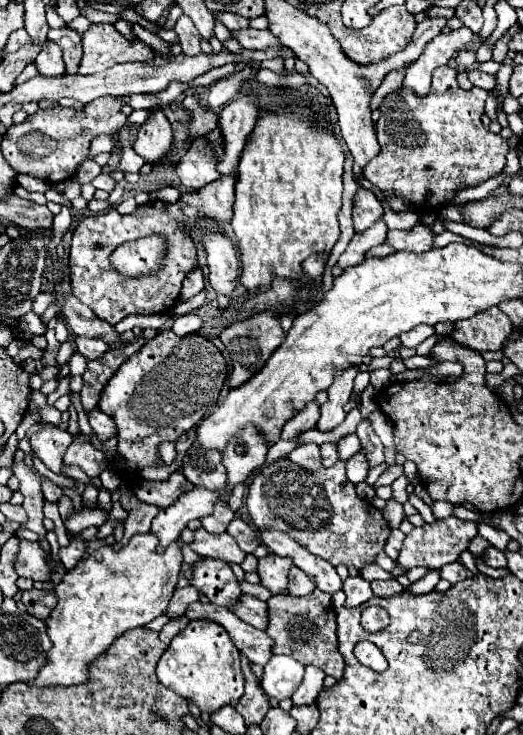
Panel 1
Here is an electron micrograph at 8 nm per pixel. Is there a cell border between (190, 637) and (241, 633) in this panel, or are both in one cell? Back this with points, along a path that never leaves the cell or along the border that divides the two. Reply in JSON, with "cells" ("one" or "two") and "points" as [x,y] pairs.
{"cells":"two","points":[[190,621],[210,620],[221,625],[222,629],[229,633],[234,645],[237,647],[237,650],[240,650],[242,655]]}

